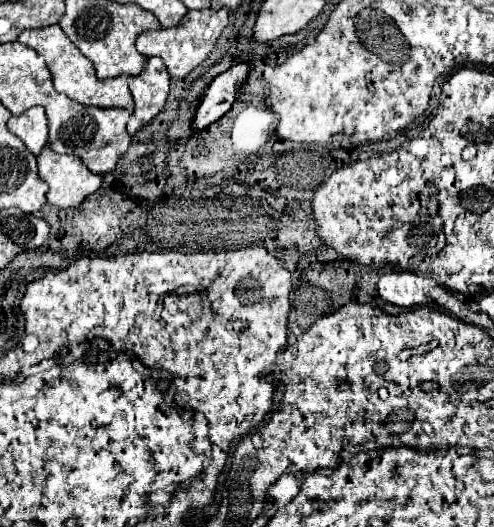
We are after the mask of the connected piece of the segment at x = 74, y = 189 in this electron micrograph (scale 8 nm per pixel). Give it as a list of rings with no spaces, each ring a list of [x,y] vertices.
[[[49,146],[37,156],[39,176],[49,184],[47,202],[57,208],[77,208],[87,194],[99,190],[103,176],[89,172],[77,156],[57,154]]]

